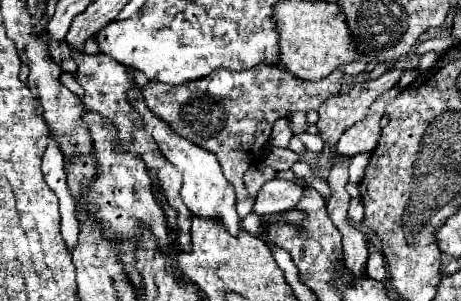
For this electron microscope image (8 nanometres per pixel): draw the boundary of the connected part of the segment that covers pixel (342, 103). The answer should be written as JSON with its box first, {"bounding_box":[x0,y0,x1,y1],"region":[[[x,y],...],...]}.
{"bounding_box":[317,54,421,142],"region":[[[409,54],[409,56],[405,56],[405,58],[399,58],[399,60],[395,62],[395,66],[389,68],[381,78],[377,78],[377,80],[373,80],[373,82],[361,82],[361,84],[357,84],[349,94],[337,94],[337,96],[331,96],[327,102],[323,102],[321,108],[319,108],[319,122],[317,122],[317,128],[321,130],[321,138],[323,138],[325,142],[337,142],[339,136],[341,136],[347,128],[351,128],[355,122],[359,122],[361,118],[365,118],[365,114],[367,114],[367,110],[369,110],[369,106],[371,106],[371,102],[373,102],[375,98],[379,98],[383,92],[391,90],[391,88],[401,80],[401,74],[403,74],[405,70],[415,70],[415,68],[419,68],[419,60],[421,60],[421,54]]]}

